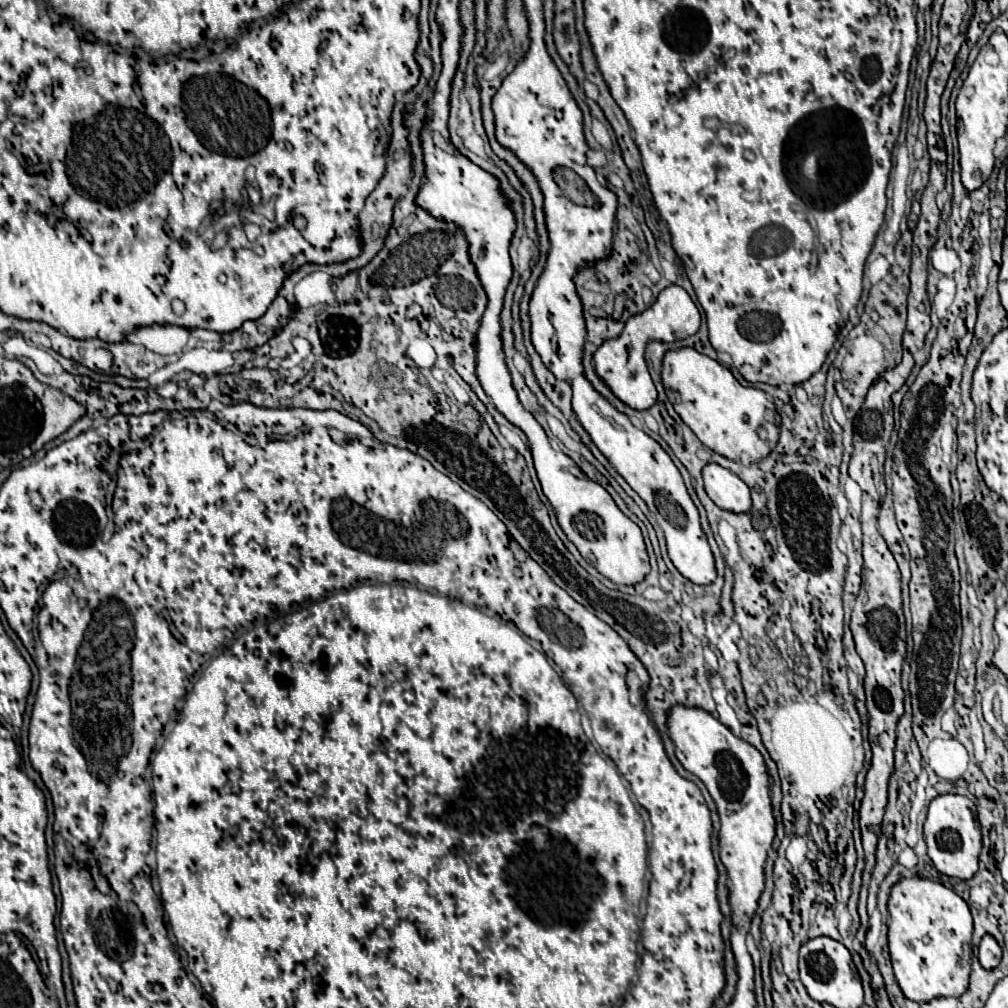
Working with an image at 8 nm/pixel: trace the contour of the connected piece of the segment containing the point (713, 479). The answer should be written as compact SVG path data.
M710 463L702 471L704 475L704 489L708 497L724 511L730 513L748 513L752 509L752 497L750 497L750 487L730 473L728 469Z

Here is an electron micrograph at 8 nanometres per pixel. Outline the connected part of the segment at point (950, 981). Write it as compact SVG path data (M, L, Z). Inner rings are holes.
M910 877L892 887L888 911L888 947L904 995L918 1003L934 997L960 997L968 989L972 959L972 915L966 901L938 881ZM924 935L930 937L930 945L922 941Z

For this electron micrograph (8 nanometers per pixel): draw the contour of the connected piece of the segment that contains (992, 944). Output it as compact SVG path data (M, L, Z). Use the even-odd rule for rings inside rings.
M984 935L980 941L980 963L982 967L996 967L996 963L1000 963L1002 959L1002 949L998 945L998 941L992 935Z

